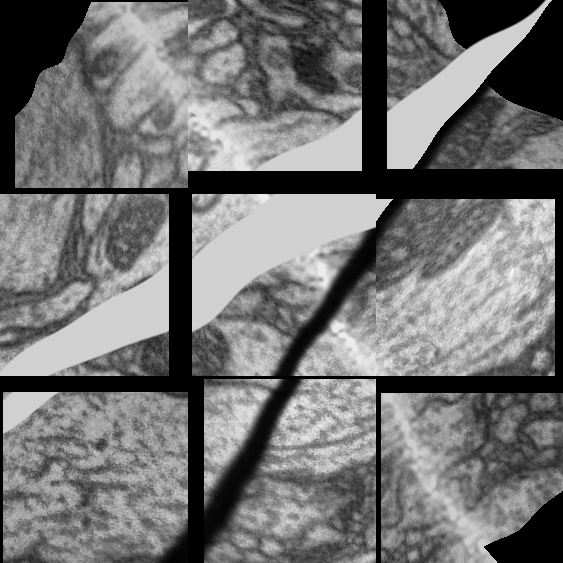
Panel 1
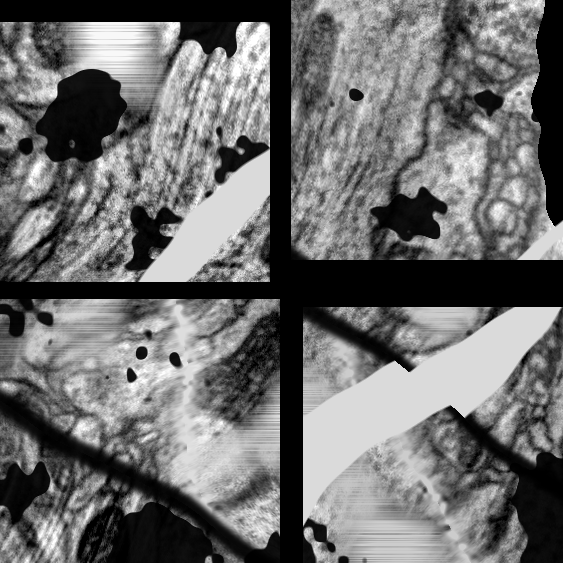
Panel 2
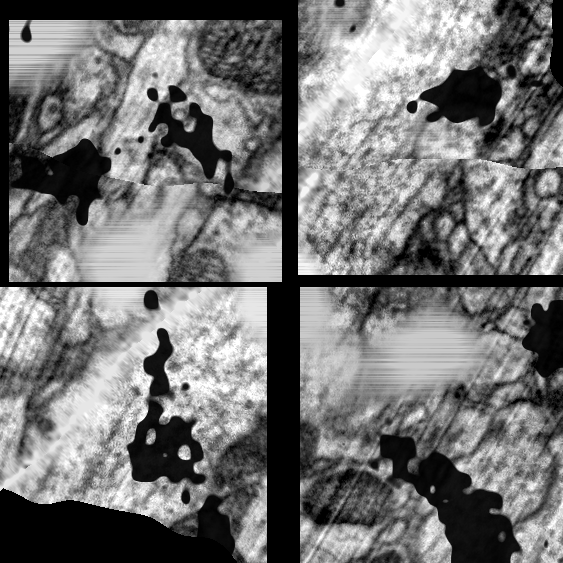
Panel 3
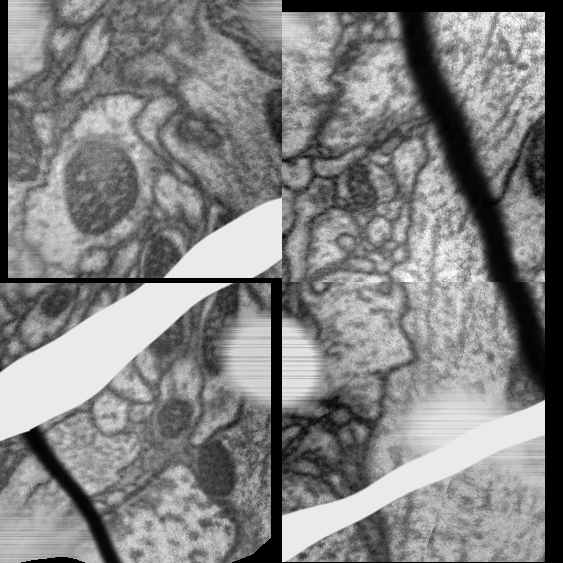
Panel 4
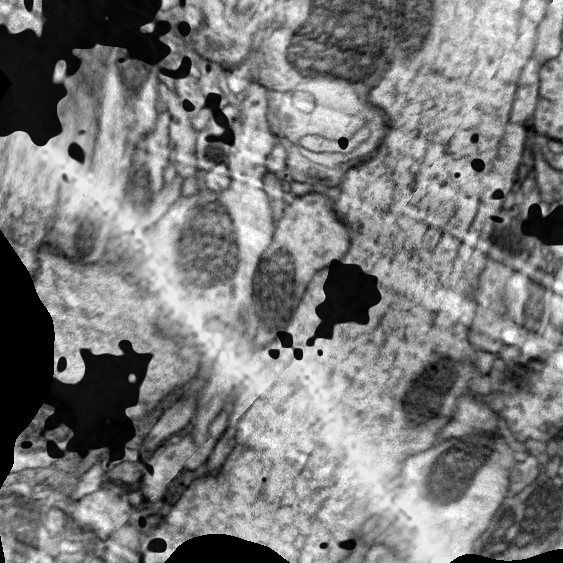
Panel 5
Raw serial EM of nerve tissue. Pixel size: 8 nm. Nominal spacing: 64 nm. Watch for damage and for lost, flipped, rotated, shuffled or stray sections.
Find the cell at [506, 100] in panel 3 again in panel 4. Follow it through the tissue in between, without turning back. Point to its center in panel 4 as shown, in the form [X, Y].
[315, 439]

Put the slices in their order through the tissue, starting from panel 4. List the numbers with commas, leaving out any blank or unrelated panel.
4, 2, 5, 1, 3

